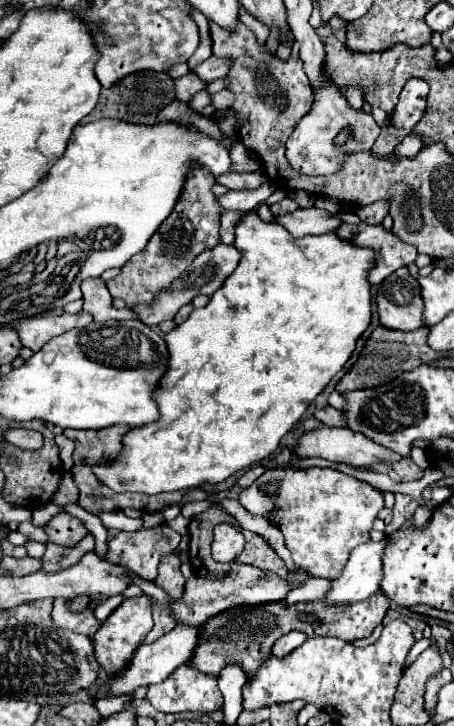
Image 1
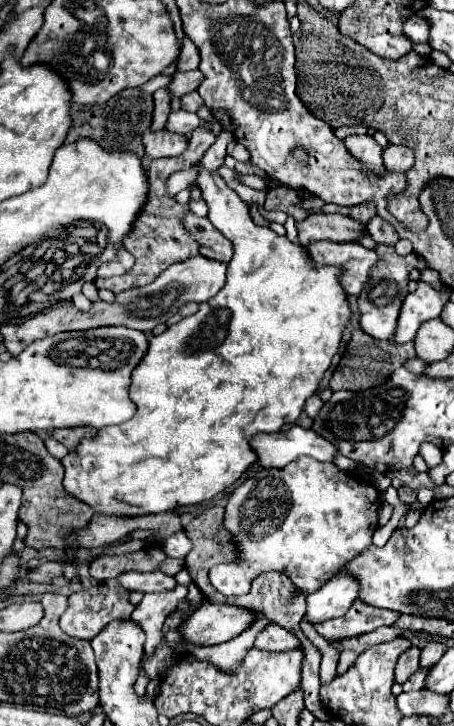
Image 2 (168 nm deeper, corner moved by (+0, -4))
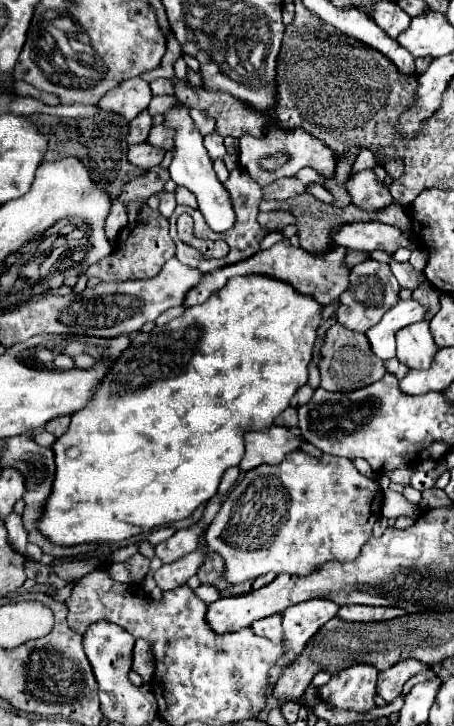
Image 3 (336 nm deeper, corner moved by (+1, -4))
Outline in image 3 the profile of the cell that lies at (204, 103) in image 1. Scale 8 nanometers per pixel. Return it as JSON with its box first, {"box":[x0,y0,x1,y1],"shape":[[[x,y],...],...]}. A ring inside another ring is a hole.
{"box":[149,125,173,149],"shape":[[[157,125],[151,129],[151,135],[149,135],[149,143],[155,145],[155,147],[163,147],[163,149],[173,149],[173,129],[171,127],[165,127],[165,125]]]}

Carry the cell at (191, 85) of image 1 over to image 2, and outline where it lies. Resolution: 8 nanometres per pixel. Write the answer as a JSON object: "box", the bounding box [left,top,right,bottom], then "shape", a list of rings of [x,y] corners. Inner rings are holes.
{"box":[150,89,170,131],"shape":[[[158,89],[154,93],[154,115],[152,115],[150,129],[152,131],[162,129],[164,123],[166,123],[168,113],[170,113],[170,97],[168,97],[168,91],[166,89]]]}

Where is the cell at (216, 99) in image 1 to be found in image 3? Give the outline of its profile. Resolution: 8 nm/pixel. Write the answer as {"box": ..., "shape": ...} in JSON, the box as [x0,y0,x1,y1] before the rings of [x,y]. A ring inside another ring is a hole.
{"box":[149,97,179,115],"shape":[[[153,97],[149,103],[149,111],[151,111],[151,115],[165,113],[171,107],[177,107],[177,101],[179,101],[177,97]]]}

